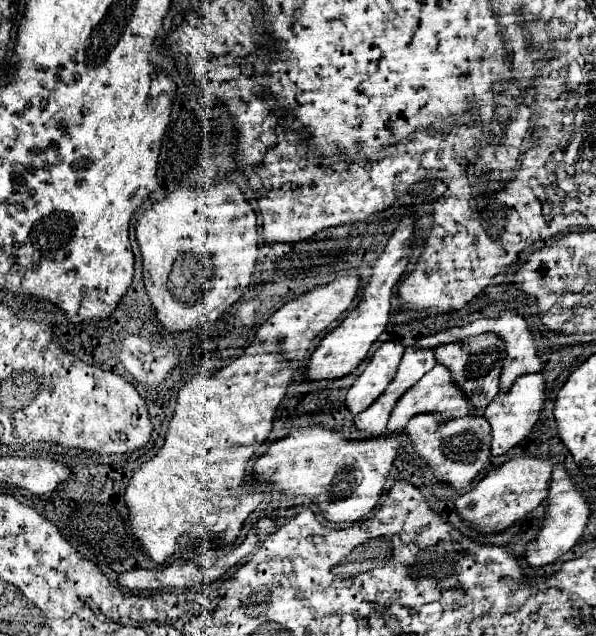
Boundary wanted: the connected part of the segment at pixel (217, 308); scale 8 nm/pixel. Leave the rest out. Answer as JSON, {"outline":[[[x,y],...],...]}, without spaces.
{"outline":[[[215,180],[205,188],[179,188],[163,200],[151,204],[135,224],[137,244],[143,256],[145,288],[157,312],[157,320],[167,332],[193,330],[197,326],[211,326],[227,306],[235,304],[249,286],[255,270],[259,244],[257,244],[257,214],[245,200],[237,182]]]}

